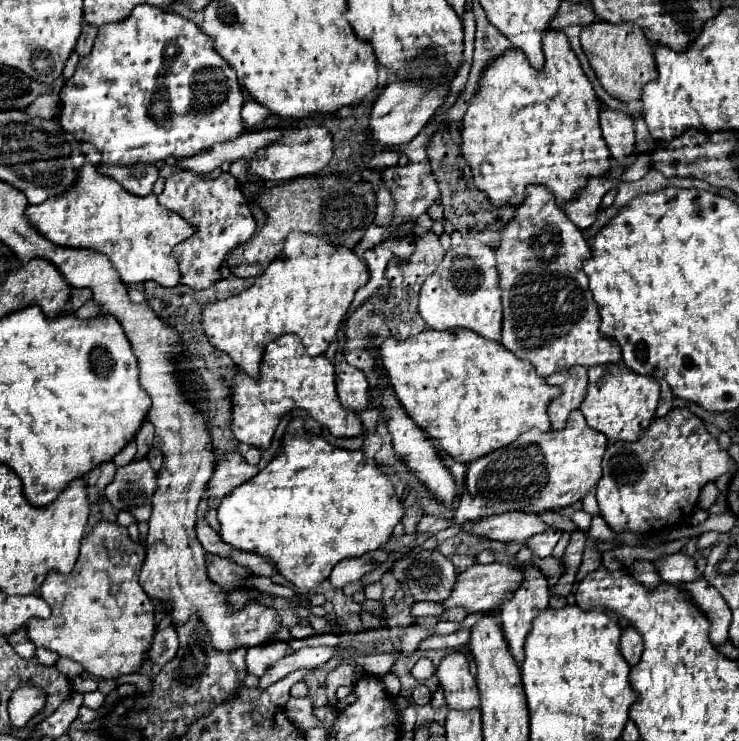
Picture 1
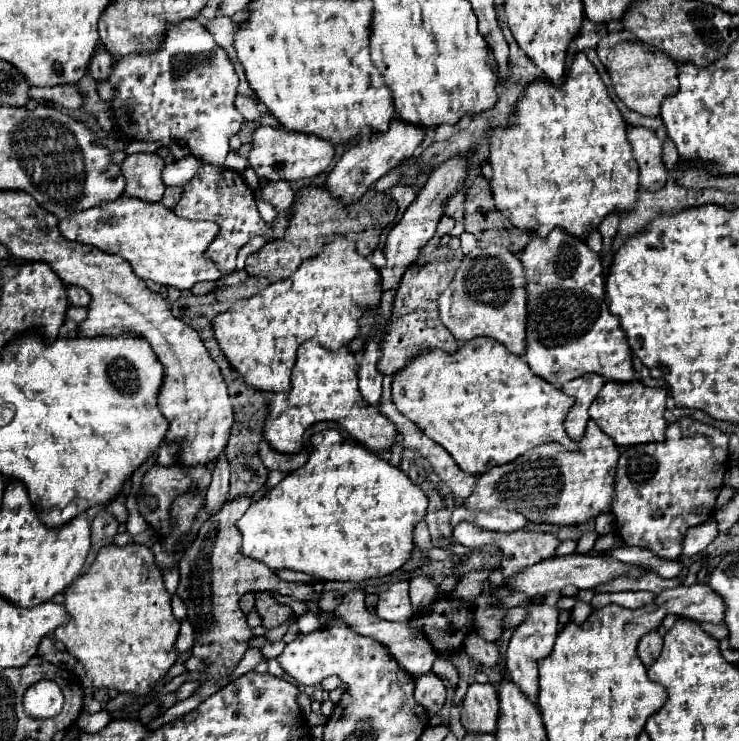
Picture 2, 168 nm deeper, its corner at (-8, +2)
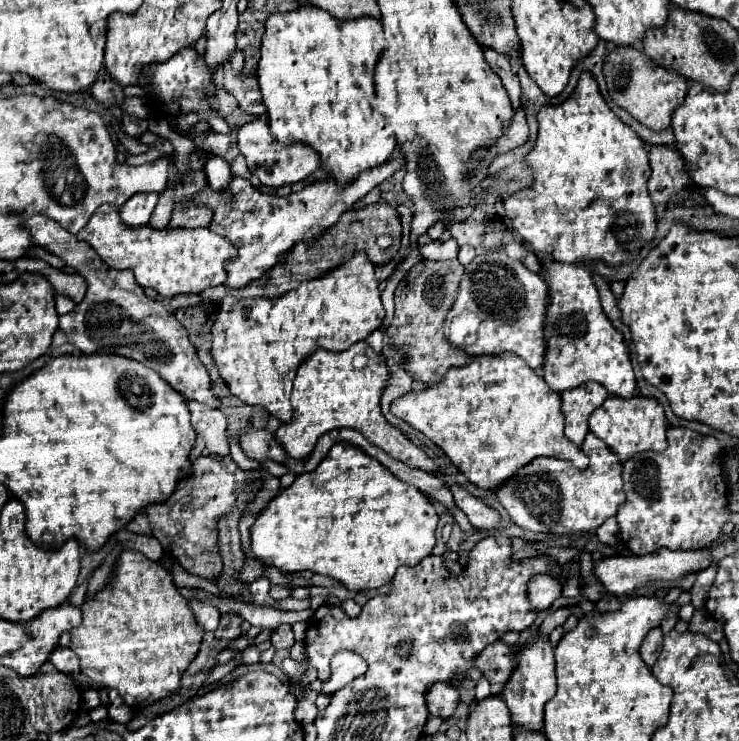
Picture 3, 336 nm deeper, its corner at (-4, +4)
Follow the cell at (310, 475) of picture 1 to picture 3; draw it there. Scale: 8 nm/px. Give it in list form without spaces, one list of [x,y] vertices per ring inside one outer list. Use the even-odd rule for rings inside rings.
[[[336,443],[312,473],[298,475],[288,489],[280,489],[268,509],[258,515],[250,535],[254,555],[282,573],[312,571],[340,581],[350,591],[364,591],[390,583],[400,565],[418,565],[428,557],[436,545],[436,527],[438,513],[426,495],[414,485],[400,481],[362,449],[350,443]]]

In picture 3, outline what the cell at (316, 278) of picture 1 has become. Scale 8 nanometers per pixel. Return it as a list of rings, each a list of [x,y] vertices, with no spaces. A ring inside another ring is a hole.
[[[356,253],[338,269],[332,269],[320,279],[306,281],[296,291],[290,291],[288,295],[282,295],[278,299],[264,299],[264,297],[242,299],[232,295],[224,297],[220,303],[218,317],[212,325],[210,355],[232,395],[236,395],[246,405],[264,407],[270,415],[274,415],[282,423],[290,423],[292,419],[290,391],[300,363],[318,349],[334,353],[346,351],[354,343],[364,341],[372,331],[380,329],[382,319],[384,319],[384,307],[380,301],[380,283],[374,277],[374,263],[364,253]]]

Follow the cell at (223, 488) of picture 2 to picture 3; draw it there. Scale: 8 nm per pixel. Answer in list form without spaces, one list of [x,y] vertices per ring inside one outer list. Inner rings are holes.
[[[188,401],[192,413],[192,427],[198,435],[206,439],[206,449],[212,455],[228,455],[228,441],[226,441],[226,417],[208,405]]]

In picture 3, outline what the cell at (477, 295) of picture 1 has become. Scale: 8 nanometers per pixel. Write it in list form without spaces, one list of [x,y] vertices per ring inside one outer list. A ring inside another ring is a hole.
[[[478,251],[476,259],[466,267],[466,273],[460,281],[460,293],[456,297],[454,307],[448,313],[444,333],[452,339],[454,345],[458,345],[468,355],[500,355],[508,351],[522,357],[532,369],[542,369],[546,355],[546,341],[544,341],[546,305],[548,305],[548,285],[538,273],[532,273],[520,261],[510,259],[504,251],[492,251],[492,253]]]

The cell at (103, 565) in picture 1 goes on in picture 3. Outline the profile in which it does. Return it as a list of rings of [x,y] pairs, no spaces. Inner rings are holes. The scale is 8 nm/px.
[[[136,551],[120,553],[114,583],[104,587],[104,591],[94,599],[84,601],[82,615],[82,625],[70,631],[70,649],[80,657],[82,675],[88,677],[94,687],[116,689],[124,703],[132,709],[152,705],[154,701],[160,701],[180,689],[182,673],[198,655],[204,635],[194,621],[194,613],[190,613],[188,601],[178,593],[172,575],[160,563],[150,561],[146,555]]]

